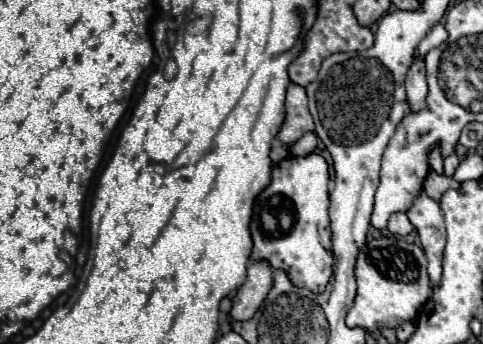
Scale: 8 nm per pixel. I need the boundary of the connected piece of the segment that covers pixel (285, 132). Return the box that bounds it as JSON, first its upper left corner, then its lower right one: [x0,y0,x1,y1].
[277,83,315,145]

